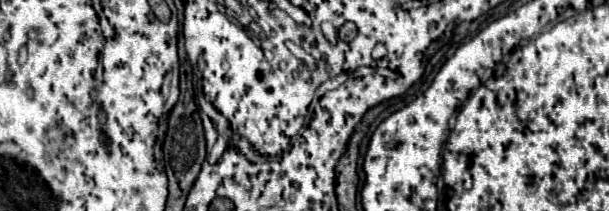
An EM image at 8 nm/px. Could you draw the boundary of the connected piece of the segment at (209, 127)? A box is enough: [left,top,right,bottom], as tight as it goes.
[201,114,218,148]

